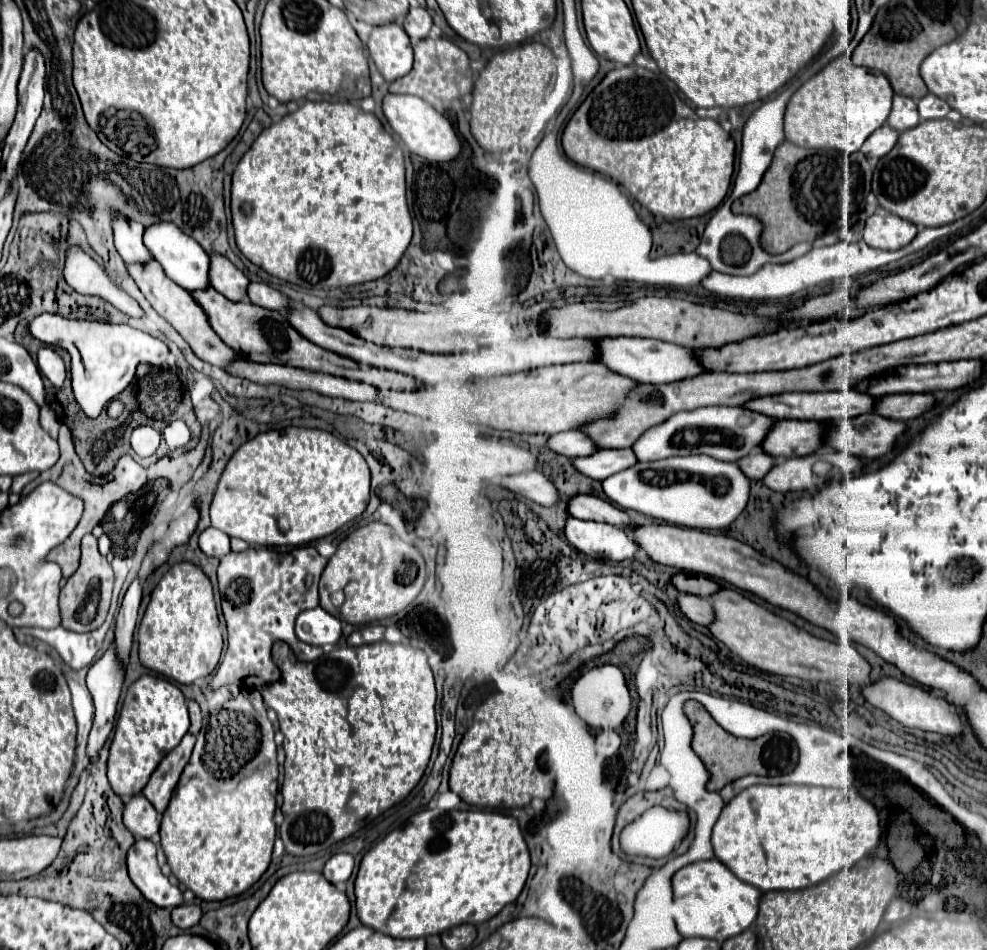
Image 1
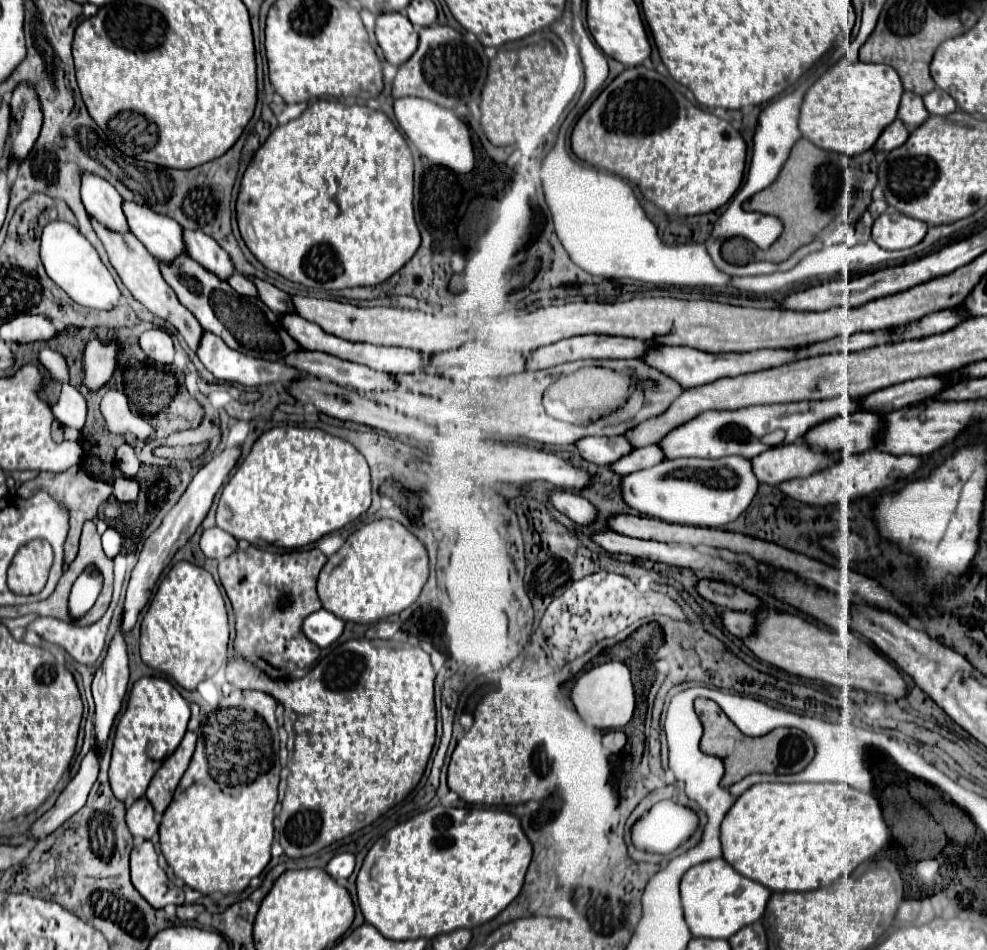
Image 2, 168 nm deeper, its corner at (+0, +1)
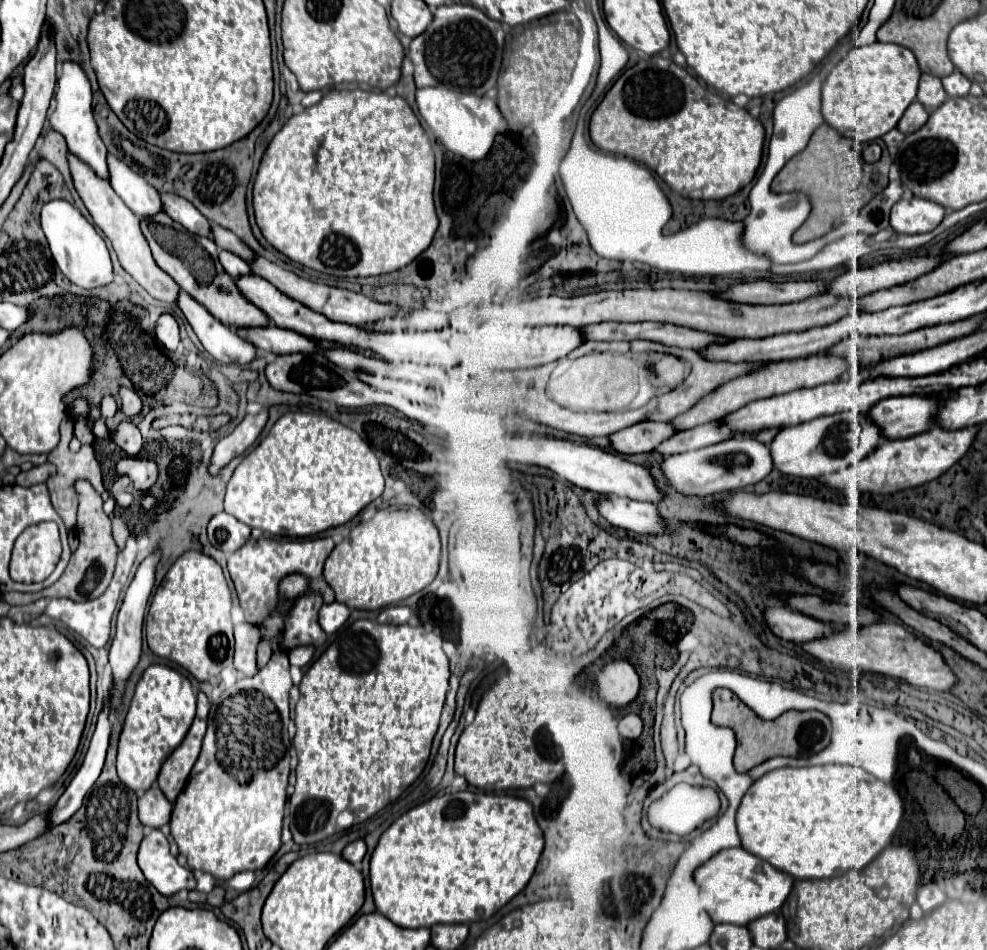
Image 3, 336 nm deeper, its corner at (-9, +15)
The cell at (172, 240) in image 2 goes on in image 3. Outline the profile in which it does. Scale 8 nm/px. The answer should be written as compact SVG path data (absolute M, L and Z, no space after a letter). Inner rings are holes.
M107 152L107 164L109 164L109 182L117 196L137 214L137 216L155 216L155 212L161 212L161 200L159 192L133 168L123 164L123 160L117 160L111 152Z

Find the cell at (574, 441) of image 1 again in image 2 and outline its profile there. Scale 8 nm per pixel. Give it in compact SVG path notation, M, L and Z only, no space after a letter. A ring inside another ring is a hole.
M588 436L580 438L580 442L576 442L574 446L584 460L598 466L608 466L632 450L632 446L624 436L612 436L612 438Z

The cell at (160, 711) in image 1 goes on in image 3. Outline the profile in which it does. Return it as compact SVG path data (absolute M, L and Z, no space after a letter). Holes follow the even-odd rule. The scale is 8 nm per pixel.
M161 664L149 666L137 682L135 696L131 700L117 754L117 774L131 790L149 790L157 780L159 770L167 756L183 742L191 722L195 718L195 692L191 682L177 670Z

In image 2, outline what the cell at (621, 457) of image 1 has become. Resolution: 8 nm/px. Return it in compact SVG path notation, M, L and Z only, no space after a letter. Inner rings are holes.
M646 446L646 448L632 450L632 454L628 454L628 458L622 458L620 462L612 462L612 466L608 466L608 468L620 476L626 476L632 472L650 468L662 460L664 460L664 454L658 446Z

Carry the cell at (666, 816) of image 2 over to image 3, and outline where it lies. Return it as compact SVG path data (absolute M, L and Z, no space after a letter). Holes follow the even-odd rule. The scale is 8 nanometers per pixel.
M677 784L659 800L649 806L649 822L665 832L673 832L677 836L687 836L703 822L715 818L719 812L719 796L709 786L691 786L691 784Z

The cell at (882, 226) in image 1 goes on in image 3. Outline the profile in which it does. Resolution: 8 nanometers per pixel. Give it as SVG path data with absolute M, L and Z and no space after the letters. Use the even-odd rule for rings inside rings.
M909 189L905 192L891 210L893 230L899 234L921 234L935 230L945 218L945 208L935 202L917 198Z

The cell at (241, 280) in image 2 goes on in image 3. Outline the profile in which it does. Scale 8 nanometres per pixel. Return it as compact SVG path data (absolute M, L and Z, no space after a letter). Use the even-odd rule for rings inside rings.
M219 250L219 260L221 260L221 266L225 268L225 272L229 272L229 276L243 276L243 274L251 274L249 270L249 264L245 264L245 260L241 260L237 254L233 252L227 252L227 250Z

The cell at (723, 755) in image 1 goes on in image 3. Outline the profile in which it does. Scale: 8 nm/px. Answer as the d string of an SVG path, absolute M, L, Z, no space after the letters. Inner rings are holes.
M719 688L713 692L713 716L711 722L717 726L729 726L735 730L737 736L737 750L735 750L735 770L749 772L753 766L773 758L773 756L795 756L795 758L809 758L825 748L825 738L831 736L831 722L823 712L807 710L807 712L785 712L775 720L761 720L757 714L751 712L731 690Z

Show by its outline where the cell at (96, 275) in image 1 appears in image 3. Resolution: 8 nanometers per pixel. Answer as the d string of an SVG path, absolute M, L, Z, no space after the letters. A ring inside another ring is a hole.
M65 200L47 202L41 210L41 228L49 240L53 260L73 284L81 288L97 288L113 280L113 266L105 240L95 232L95 228L81 216L81 212L73 204Z

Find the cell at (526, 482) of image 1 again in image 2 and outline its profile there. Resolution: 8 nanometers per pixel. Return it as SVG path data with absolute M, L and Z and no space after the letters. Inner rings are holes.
M550 490L548 492L548 502L562 514L566 514L570 520L578 524L590 524L596 516L594 506L580 494L568 492L568 490Z

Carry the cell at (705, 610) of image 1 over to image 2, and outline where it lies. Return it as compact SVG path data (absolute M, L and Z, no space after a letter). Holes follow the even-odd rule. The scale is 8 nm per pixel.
M720 610L720 620L722 620L724 628L738 638L744 638L744 636L752 634L752 630L754 630L754 618L748 612Z

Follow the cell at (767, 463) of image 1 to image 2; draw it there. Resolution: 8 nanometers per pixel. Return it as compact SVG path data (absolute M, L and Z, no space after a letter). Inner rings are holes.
M794 442L794 444L774 446L768 452L758 454L750 462L758 482L776 486L778 482L784 482L790 478L810 476L816 470L826 468L834 458L836 456L810 450L802 442Z

